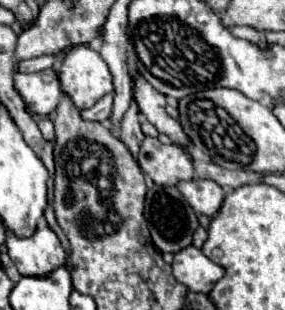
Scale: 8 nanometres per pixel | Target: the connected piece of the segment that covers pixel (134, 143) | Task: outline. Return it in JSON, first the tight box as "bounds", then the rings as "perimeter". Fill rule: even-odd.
{"bounds":[120,100,144,156],"perimeter":[[[132,100],[128,112],[124,114],[124,120],[122,120],[122,128],[120,128],[120,140],[130,148],[130,152],[136,156],[138,154],[138,144],[142,142],[144,134],[140,130],[140,110],[138,110],[138,104],[136,100]]]}

